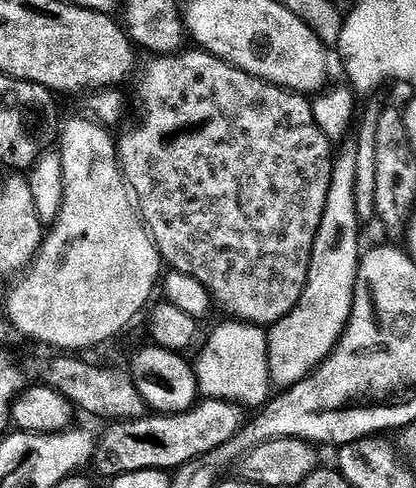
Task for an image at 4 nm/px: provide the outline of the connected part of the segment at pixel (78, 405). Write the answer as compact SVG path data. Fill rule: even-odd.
M55 355L51 362L42 361L39 357L31 357L25 364L28 378L34 379L40 385L48 385L56 389L61 396L66 397L76 410L92 409L95 413L104 413L111 417L112 422L128 421L134 417L146 417L149 406L144 401L141 391L137 391L135 381L130 372L119 369L102 369L99 365L90 365L82 361L79 355Z

